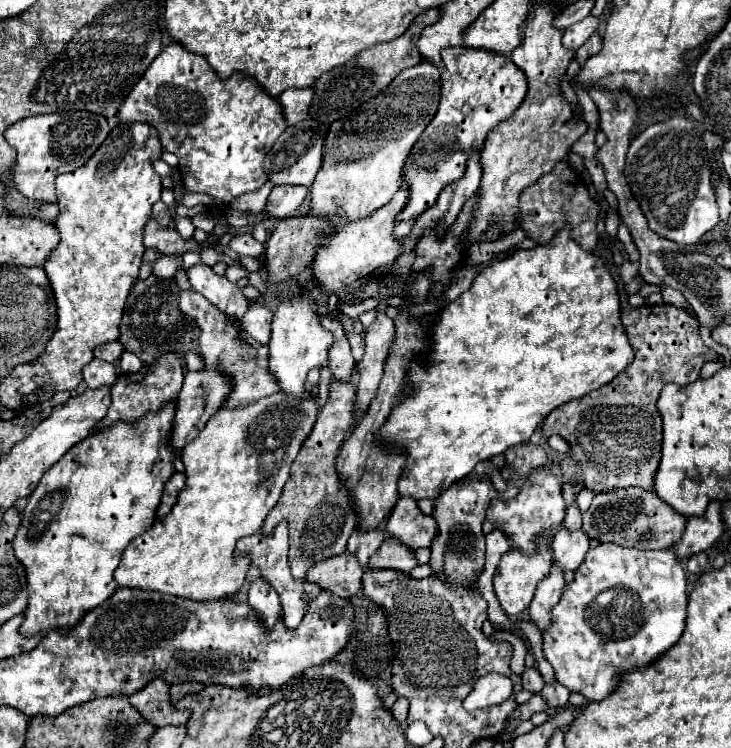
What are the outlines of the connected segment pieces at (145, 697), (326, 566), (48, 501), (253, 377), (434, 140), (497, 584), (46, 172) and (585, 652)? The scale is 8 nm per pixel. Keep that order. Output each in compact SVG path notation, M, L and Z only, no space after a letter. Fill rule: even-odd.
M156 678L136 694L128 696L130 706L134 706L144 722L152 724L156 728L164 726L184 725L190 717L189 710L176 710L170 704L170 694L168 694L168 682Z
M340 554L318 562L312 570L308 570L306 580L348 600L362 588L362 574L364 568L356 562L356 558L352 558L352 554Z
M174 404L160 414L148 414L140 422L118 422L112 430L90 434L80 446L74 446L52 470L44 474L36 490L28 496L22 512L22 524L12 542L14 556L24 564L28 580L28 606L20 634L26 638L44 630L72 630L88 610L94 610L108 600L118 588L114 570L122 560L126 546L144 534L156 520L162 488L174 474L174 452L168 446L174 418Z
M182 290L176 300L180 310L192 316L200 328L198 352L204 360L204 370L222 372L232 380L232 392L228 394L222 408L246 406L276 392L276 384L272 382L272 378L268 378L268 348L260 346L254 338L248 338L238 320L232 320L216 310L216 306L212 306L194 290Z
M474 48L442 50L440 74L442 88L438 112L428 124L424 138L410 150L402 170L402 184L408 184L408 202L396 216L396 224L412 220L430 208L440 190L464 174L470 154L480 150L488 130L508 120L526 96L524 72L506 54Z
M540 546L534 556L520 554L514 548L502 556L494 576L494 592L508 616L518 616L530 606L538 582L550 572L550 564L552 558L546 546Z
M88 110L38 114L38 116L22 118L20 122L8 126L4 138L18 152L16 162L10 170L14 188L30 200L54 202L56 176L84 166L92 158L92 154L102 146L108 134L110 134L110 126L106 118L100 114L92 114Z
M604 542L598 548L588 550L582 566L574 574L574 580L566 584L562 600L552 608L550 626L544 630L544 656L554 666L558 682L570 690L578 690L588 700L602 700L614 690L618 674L652 664L652 660L660 658L660 654L680 638L684 630L686 602L686 574L672 550L638 550ZM608 588L618 590L618 596L612 602L612 608L616 606L616 610L612 610L608 618L600 618L594 600ZM606 620L620 624L622 634L606 628Z

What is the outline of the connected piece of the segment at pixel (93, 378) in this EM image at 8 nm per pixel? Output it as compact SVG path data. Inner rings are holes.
M94 358L86 368L84 368L84 382L88 384L88 388L96 390L96 388L102 388L102 386L114 386L116 382L116 370L114 370L114 364L110 362L104 362L104 360L98 360Z

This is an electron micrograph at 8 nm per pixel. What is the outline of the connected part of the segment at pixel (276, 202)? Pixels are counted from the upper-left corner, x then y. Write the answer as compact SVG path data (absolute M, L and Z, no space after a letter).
M274 186L266 210L272 214L272 218L286 218L294 216L296 210L302 206L302 202L308 196L308 186Z

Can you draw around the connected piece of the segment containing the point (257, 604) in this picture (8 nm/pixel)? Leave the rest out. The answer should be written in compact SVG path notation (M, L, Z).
M258 578L250 586L248 604L252 606L252 610L264 624L264 628L270 632L280 616L280 600L276 598L276 590L272 590L272 586L268 586L268 582Z

